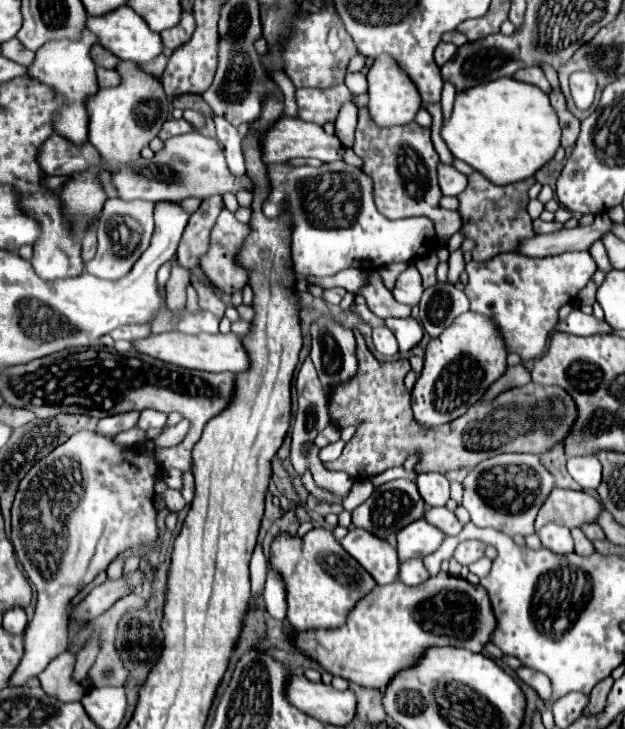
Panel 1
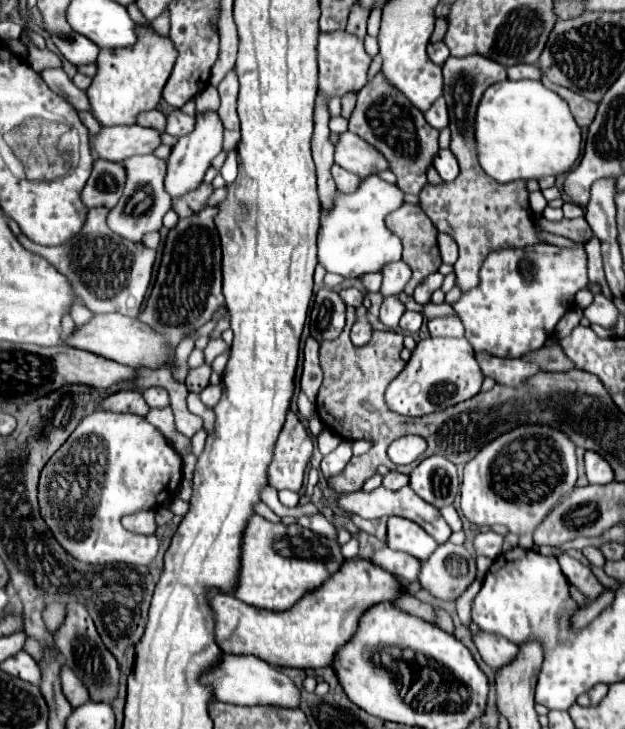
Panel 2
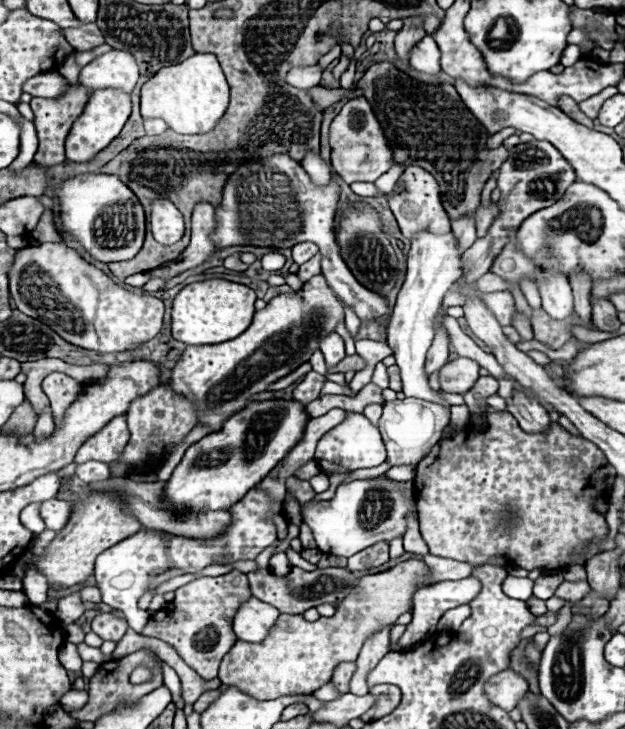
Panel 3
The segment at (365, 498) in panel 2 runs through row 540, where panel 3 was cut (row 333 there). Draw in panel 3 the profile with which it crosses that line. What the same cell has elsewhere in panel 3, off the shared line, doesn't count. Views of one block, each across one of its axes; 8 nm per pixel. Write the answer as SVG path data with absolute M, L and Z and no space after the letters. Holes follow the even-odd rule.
M440 324L432 342L432 348L428 350L428 374L432 376L434 372L438 372L448 360L448 334L444 330L444 326Z

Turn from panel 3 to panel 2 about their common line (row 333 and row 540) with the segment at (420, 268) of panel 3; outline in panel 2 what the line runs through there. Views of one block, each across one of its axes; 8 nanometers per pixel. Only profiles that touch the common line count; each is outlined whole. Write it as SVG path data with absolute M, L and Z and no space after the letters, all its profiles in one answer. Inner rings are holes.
M388 518L388 544L394 550L406 552L418 560L426 560L438 544L414 522L406 518Z

